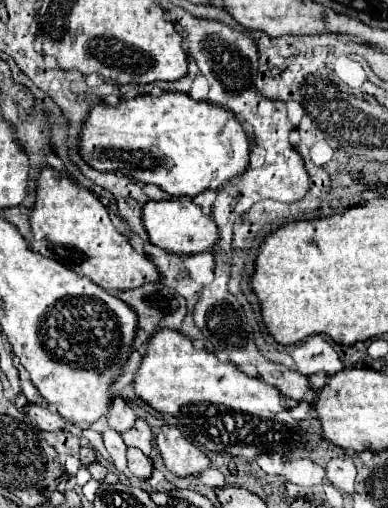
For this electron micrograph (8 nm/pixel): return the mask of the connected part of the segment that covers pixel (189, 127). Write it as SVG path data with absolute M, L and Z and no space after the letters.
M164 93L162 97L150 97L150 95L138 95L130 101L120 101L116 107L108 107L106 103L100 103L100 105L94 105L90 109L90 115L86 119L86 125L84 125L84 131L82 131L82 139L80 139L80 151L82 151L82 159L98 169L98 171L122 171L124 175L128 177L134 177L134 181L146 181L146 183L152 183L152 185L158 185L162 191L166 191L172 199L180 199L182 195L184 197L194 197L206 189L218 189L222 187L224 183L236 179L238 175L242 175L246 169L248 169L248 155L250 155L250 139L248 135L244 133L240 121L234 117L232 111L224 109L224 107L218 107L218 105L212 105L212 103L206 103L206 101L194 101L188 93Z

